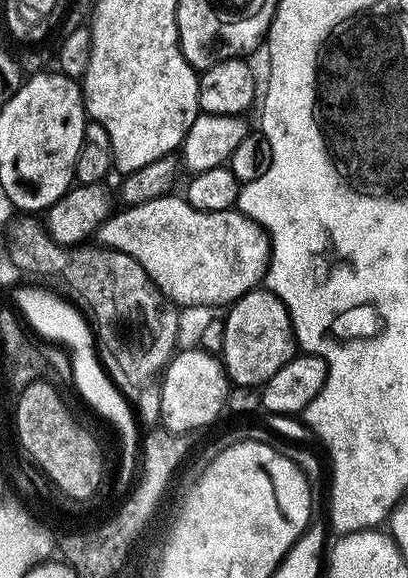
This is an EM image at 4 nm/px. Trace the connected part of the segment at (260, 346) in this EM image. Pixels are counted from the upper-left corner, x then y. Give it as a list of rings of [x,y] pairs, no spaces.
[[[255,289],[244,293],[235,303],[229,304],[227,315],[224,315],[224,349],[220,356],[220,362],[226,368],[227,380],[235,387],[261,388],[262,384],[268,382],[272,373],[280,369],[296,354],[294,341],[294,330],[288,309],[280,297],[276,297],[271,291]]]

